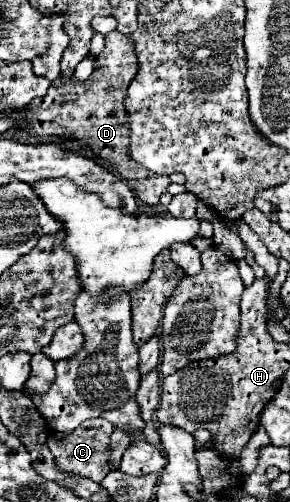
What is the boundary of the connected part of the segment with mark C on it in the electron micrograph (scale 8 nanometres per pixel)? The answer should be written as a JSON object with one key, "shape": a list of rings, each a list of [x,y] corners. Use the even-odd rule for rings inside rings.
{"shape":[[[88,419],[84,421],[76,431],[68,433],[68,435],[60,435],[60,433],[52,433],[46,439],[48,449],[52,451],[58,467],[66,473],[80,473],[82,477],[88,477],[96,483],[102,483],[102,479],[106,477],[106,473],[110,473],[114,467],[110,465],[110,435],[114,431],[114,425],[106,419]]]}

